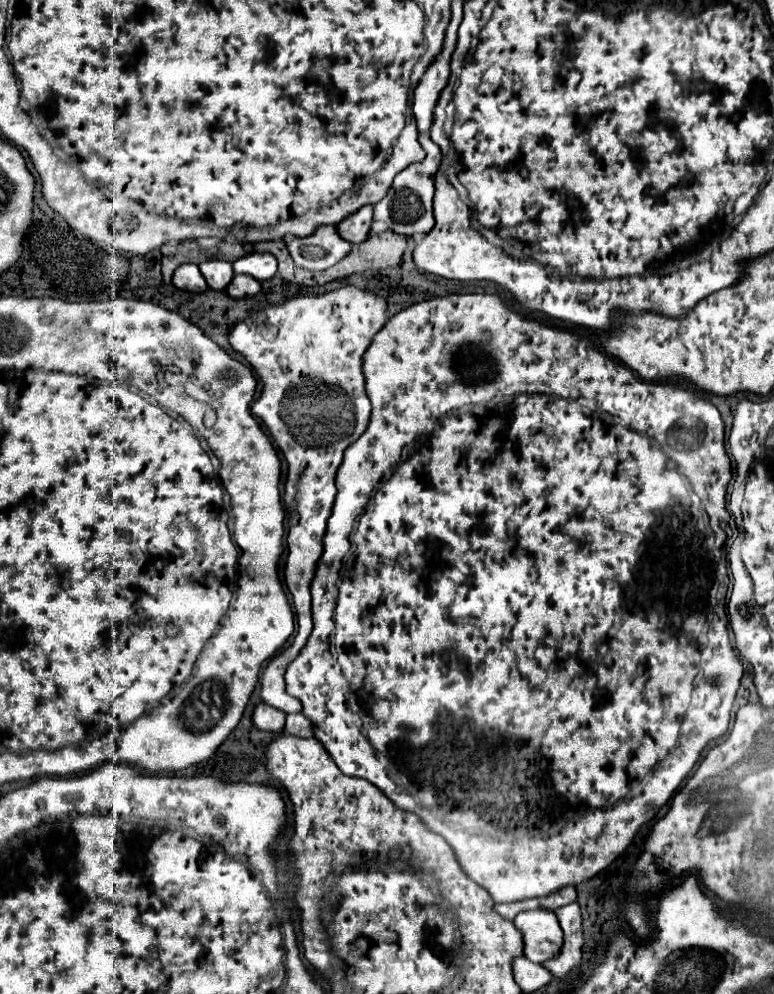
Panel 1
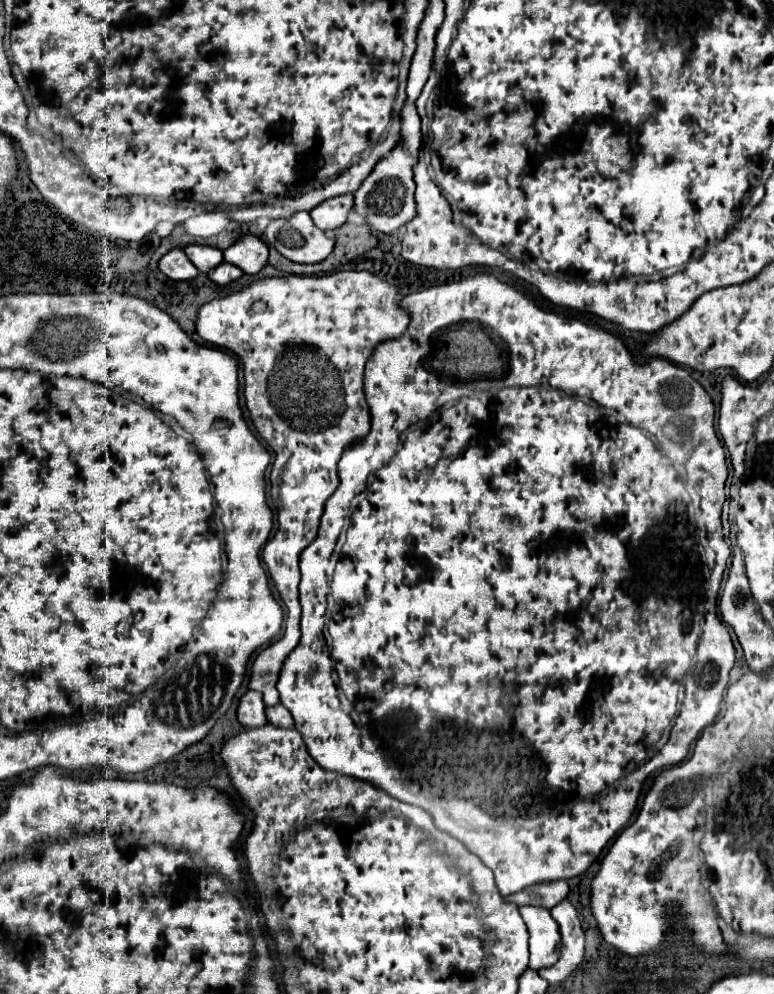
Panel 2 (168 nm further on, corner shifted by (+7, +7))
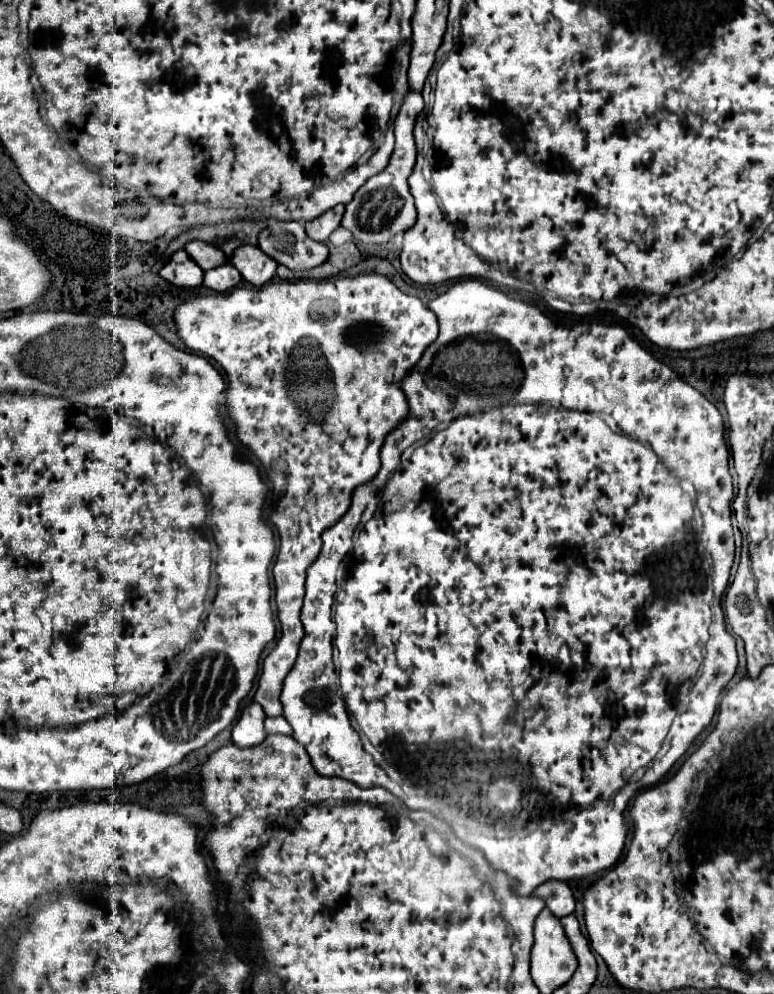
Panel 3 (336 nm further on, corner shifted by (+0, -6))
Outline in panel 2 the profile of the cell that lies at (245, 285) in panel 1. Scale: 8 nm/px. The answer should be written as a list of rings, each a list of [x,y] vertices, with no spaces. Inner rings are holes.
[[[222,262],[216,270],[212,270],[212,272],[208,272],[208,278],[212,280],[212,282],[216,282],[216,284],[228,284],[228,282],[232,282],[232,280],[236,280],[236,278],[240,278],[242,276],[242,272],[240,272],[240,268],[236,268],[236,266],[232,266],[232,264],[228,264],[228,262]]]

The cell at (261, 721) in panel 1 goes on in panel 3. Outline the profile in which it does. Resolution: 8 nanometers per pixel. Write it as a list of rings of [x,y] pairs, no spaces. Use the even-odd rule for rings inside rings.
[[[251,703],[243,709],[241,719],[233,727],[233,743],[239,747],[251,747],[261,743],[267,733],[265,733],[265,713],[259,703]]]

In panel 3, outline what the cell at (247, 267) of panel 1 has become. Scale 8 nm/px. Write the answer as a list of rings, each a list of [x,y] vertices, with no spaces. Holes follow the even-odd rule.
[[[241,245],[233,257],[231,265],[243,275],[243,279],[255,287],[265,285],[275,275],[277,263],[271,261],[259,247],[255,245]]]

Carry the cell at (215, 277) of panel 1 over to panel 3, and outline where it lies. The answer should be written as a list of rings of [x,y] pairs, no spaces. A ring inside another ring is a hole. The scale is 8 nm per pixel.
[[[191,241],[185,245],[187,255],[203,269],[215,269],[215,265],[225,265],[227,257],[223,255],[223,251],[215,245],[209,245],[205,241]]]

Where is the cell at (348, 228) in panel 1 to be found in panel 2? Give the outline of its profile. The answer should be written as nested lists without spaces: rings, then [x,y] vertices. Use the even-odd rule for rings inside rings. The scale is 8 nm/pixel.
[[[344,194],[334,196],[332,200],[324,200],[324,204],[318,204],[310,212],[310,216],[320,230],[336,230],[346,222],[350,212],[352,212],[352,194]]]

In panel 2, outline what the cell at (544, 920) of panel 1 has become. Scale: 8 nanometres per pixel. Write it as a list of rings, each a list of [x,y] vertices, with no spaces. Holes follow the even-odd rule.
[[[522,906],[520,914],[530,932],[530,968],[540,970],[560,958],[560,932],[548,908]]]

